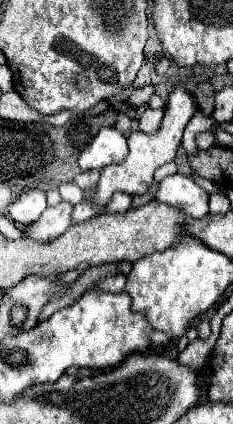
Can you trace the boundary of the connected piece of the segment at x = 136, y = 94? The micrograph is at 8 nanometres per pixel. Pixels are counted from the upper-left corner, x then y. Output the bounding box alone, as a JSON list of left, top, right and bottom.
[128,84,154,106]

